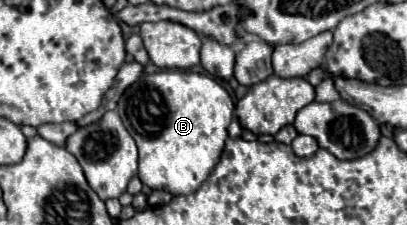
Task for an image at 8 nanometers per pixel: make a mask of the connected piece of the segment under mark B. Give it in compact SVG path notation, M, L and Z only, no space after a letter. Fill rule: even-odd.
M156 71L152 75L146 75L146 77L140 77L134 85L130 85L124 95L120 97L118 101L118 113L120 113L120 119L126 127L126 131L134 137L136 145L138 145L138 151L140 151L140 157L138 157L138 177L144 185L148 185L150 189L162 189L162 191L168 191L172 195L186 195L186 193L194 193L202 181L212 173L212 169L216 167L216 163L220 161L220 155L222 155L222 149L224 149L224 139L228 139L228 133L224 133L232 121L232 115L234 115L234 101L230 97L230 93L210 75L204 75L204 73L192 73L192 71Z

